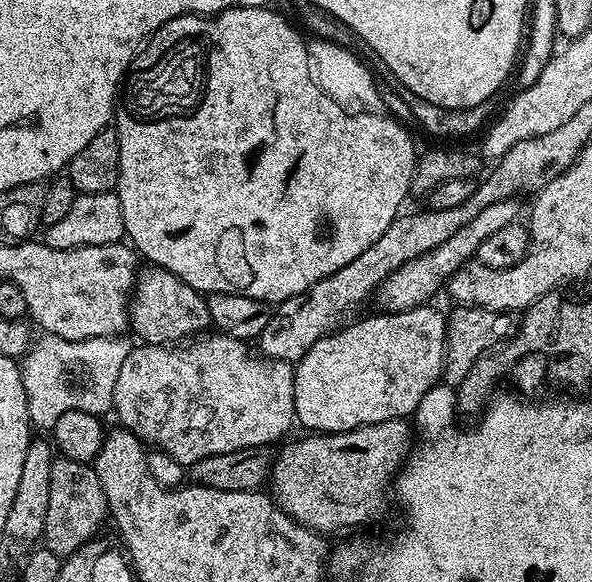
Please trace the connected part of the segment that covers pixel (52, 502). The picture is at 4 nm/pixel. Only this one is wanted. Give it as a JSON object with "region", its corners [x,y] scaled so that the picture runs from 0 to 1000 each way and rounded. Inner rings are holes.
{"region":[[[91,784],[86,796],[86,851],[79,857],[79,892],[73,918],[74,942],[84,943],[100,959],[113,959],[133,940],[157,928],[172,914],[171,900],[184,888],[184,866],[174,851],[174,830],[167,830],[167,816],[159,809],[155,797],[142,799],[127,789]]]}

